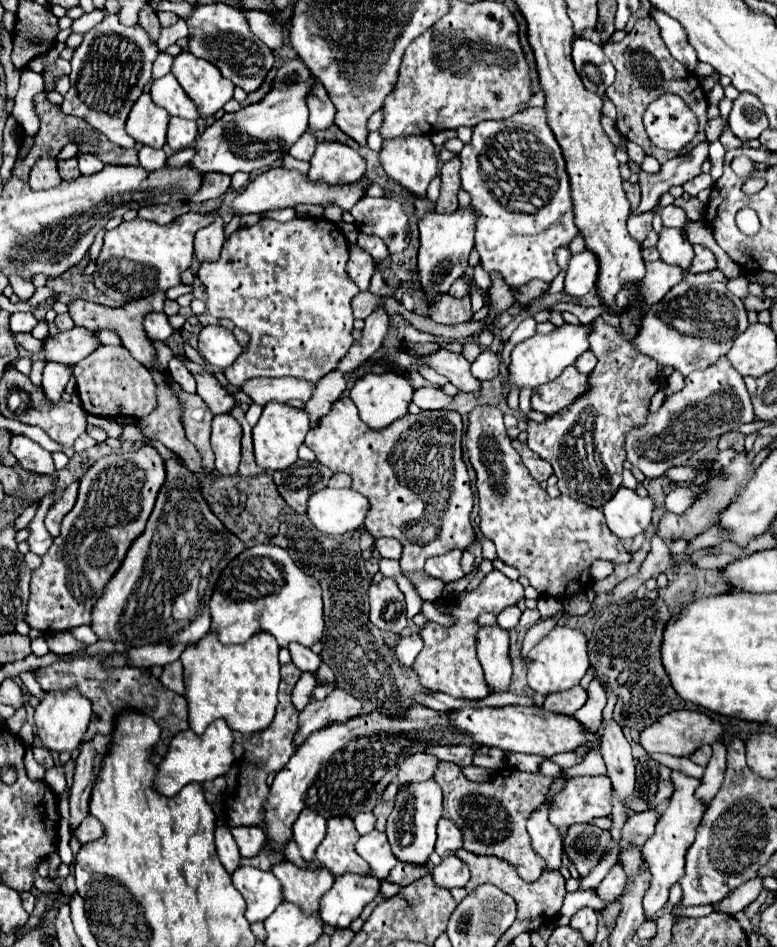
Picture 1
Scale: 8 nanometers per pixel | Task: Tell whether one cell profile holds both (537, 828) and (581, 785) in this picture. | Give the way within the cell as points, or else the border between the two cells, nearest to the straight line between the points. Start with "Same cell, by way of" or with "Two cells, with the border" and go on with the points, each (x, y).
Two cells, with the border (561, 828), (552, 824), (552, 821), (549, 819), (549, 813), (553, 797), (564, 789), (569, 778)

